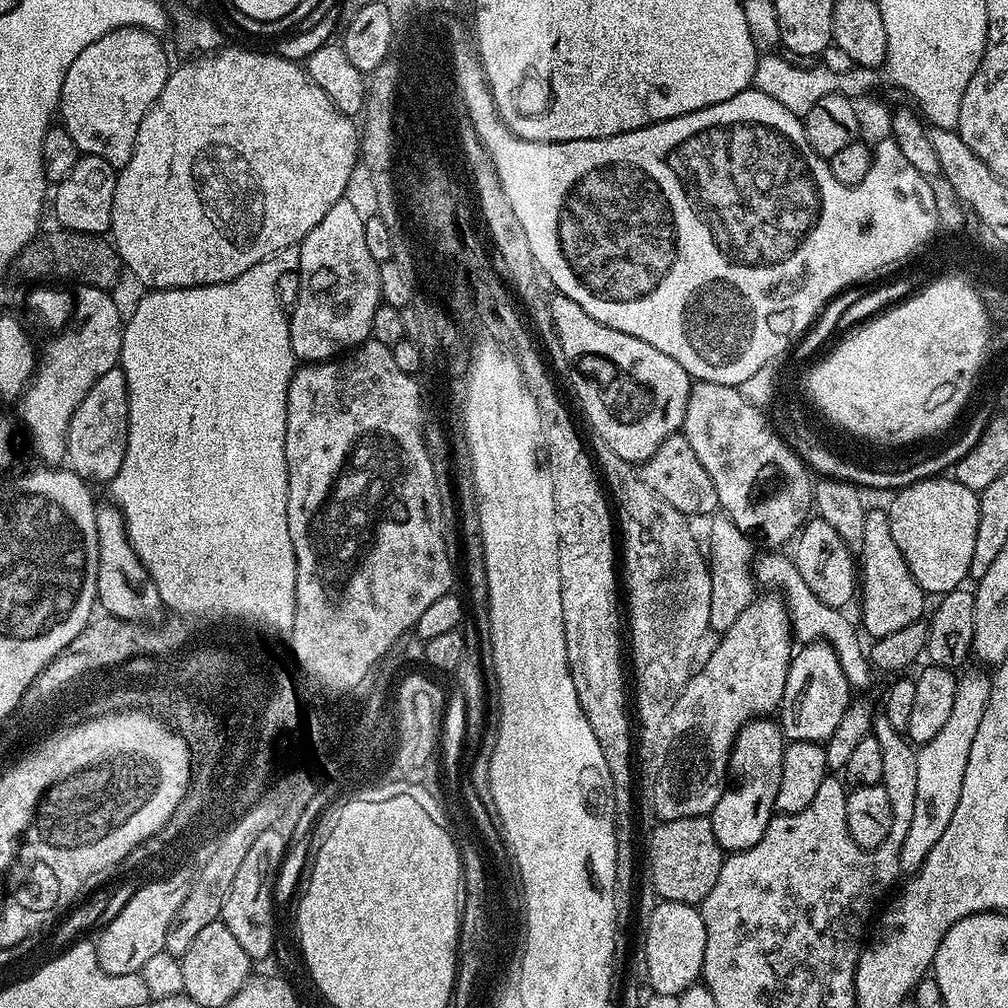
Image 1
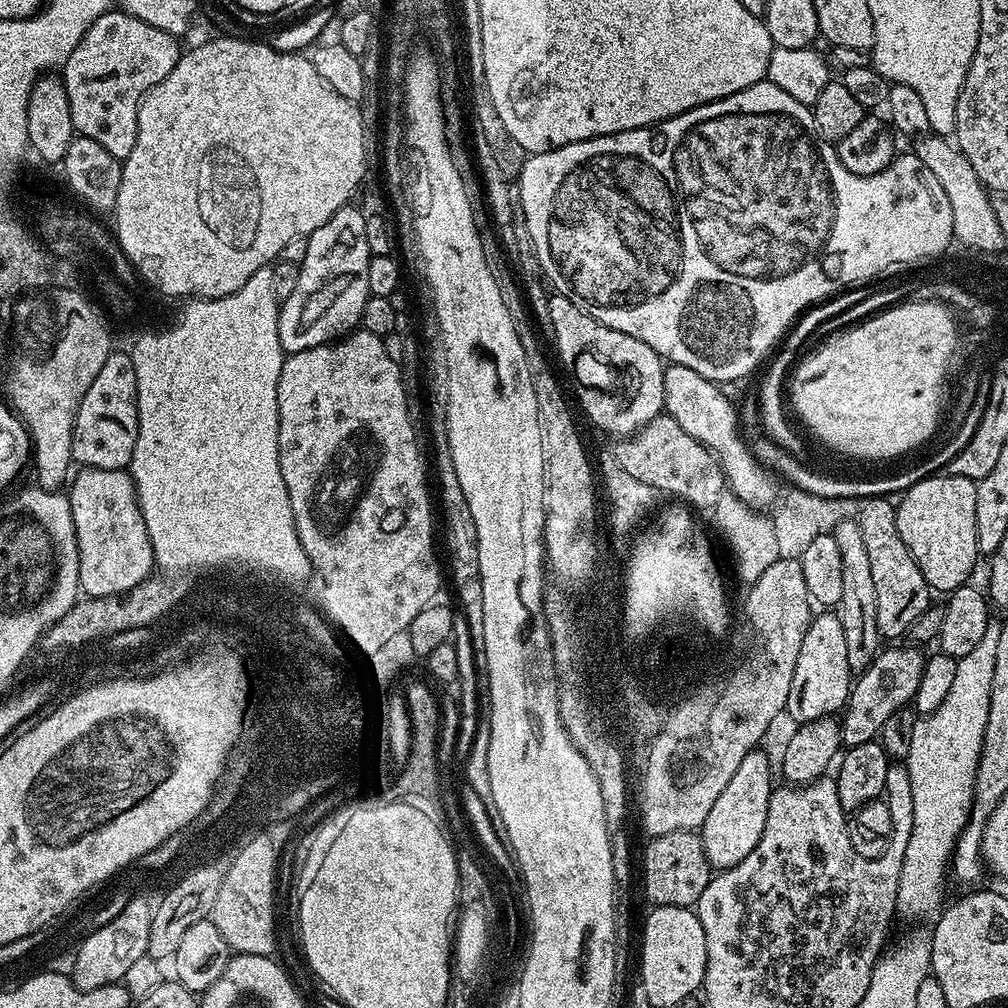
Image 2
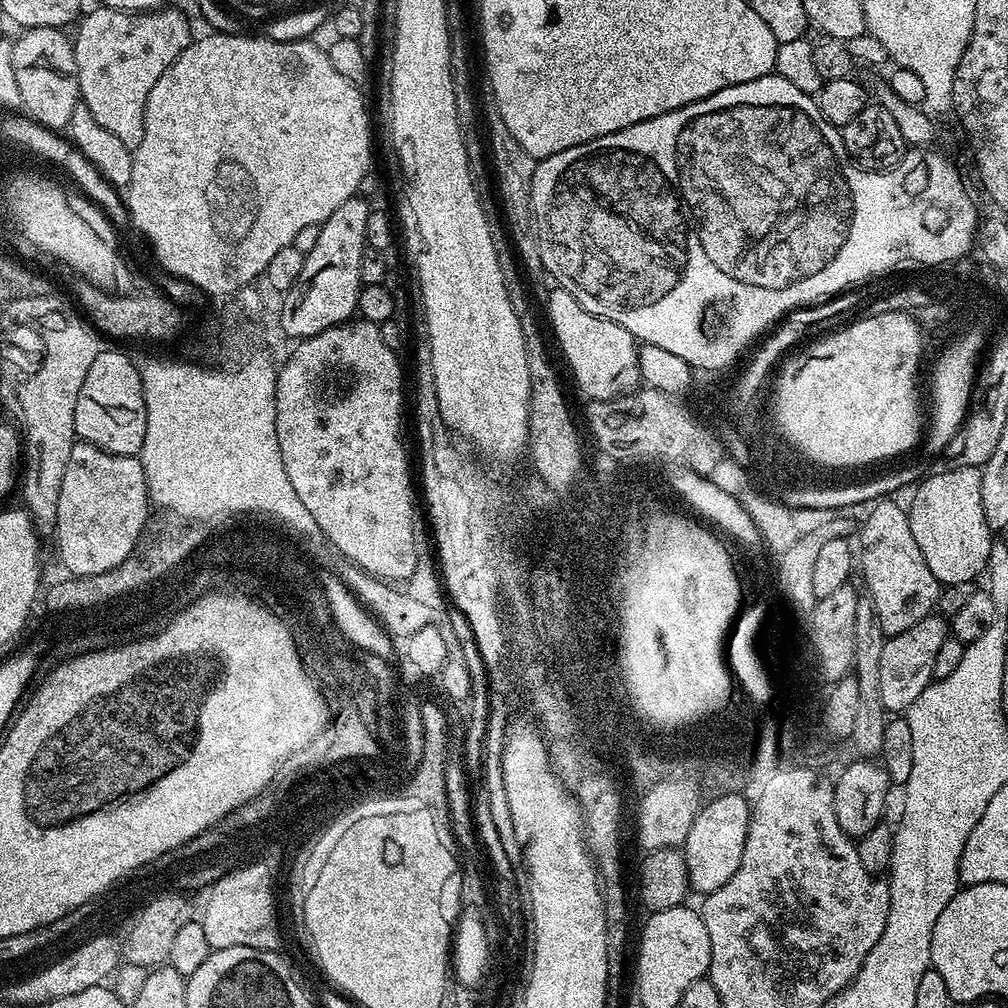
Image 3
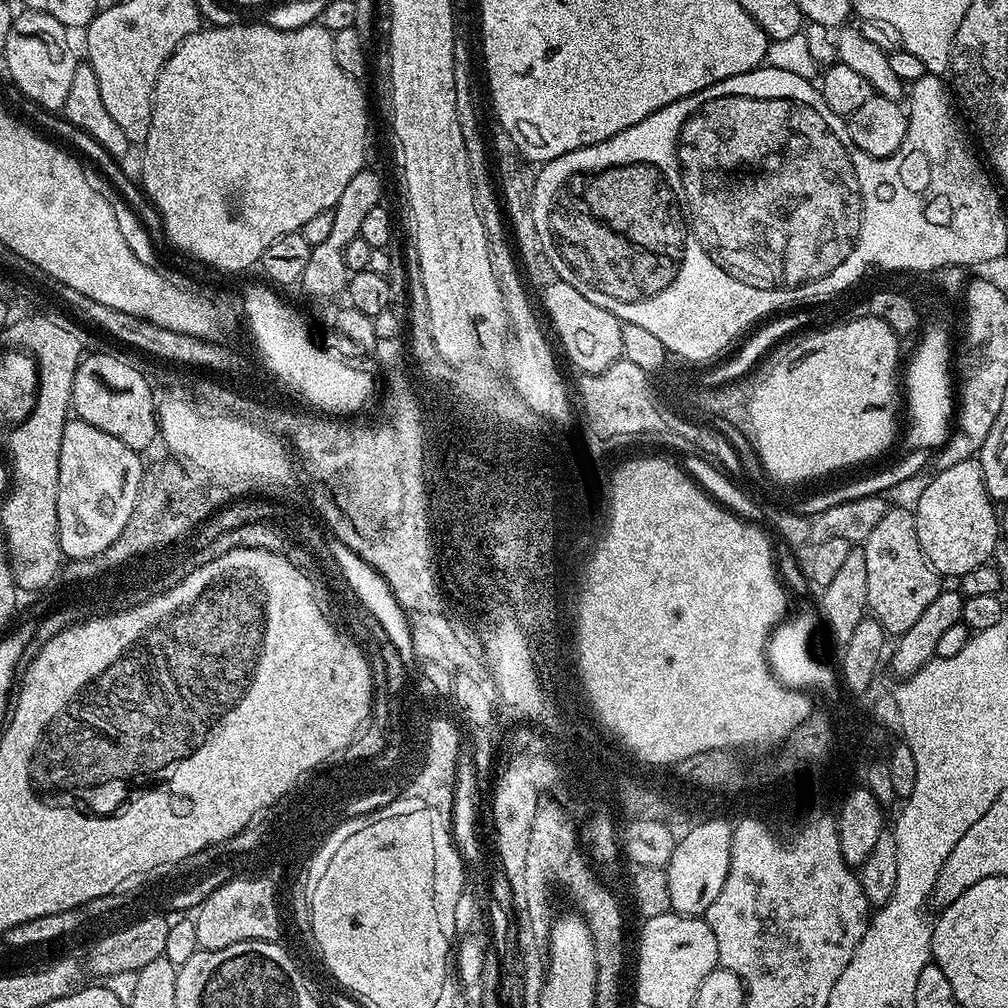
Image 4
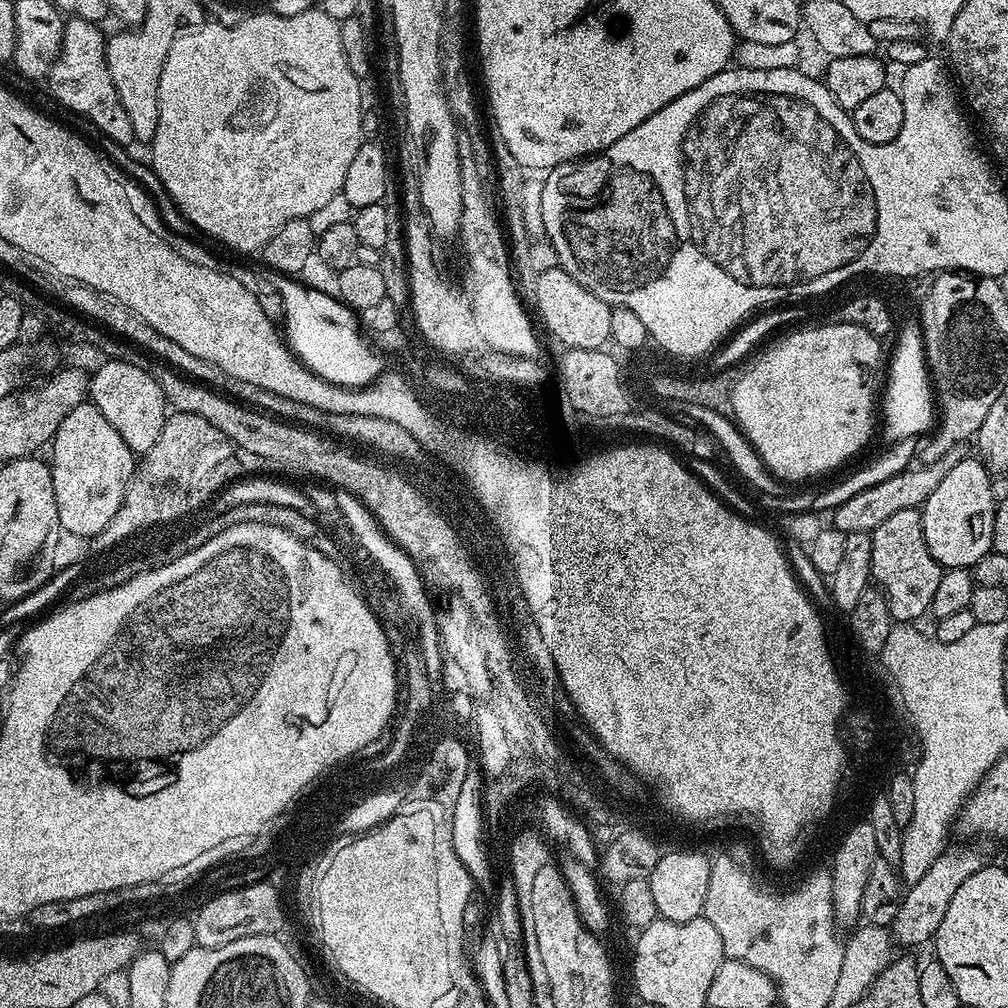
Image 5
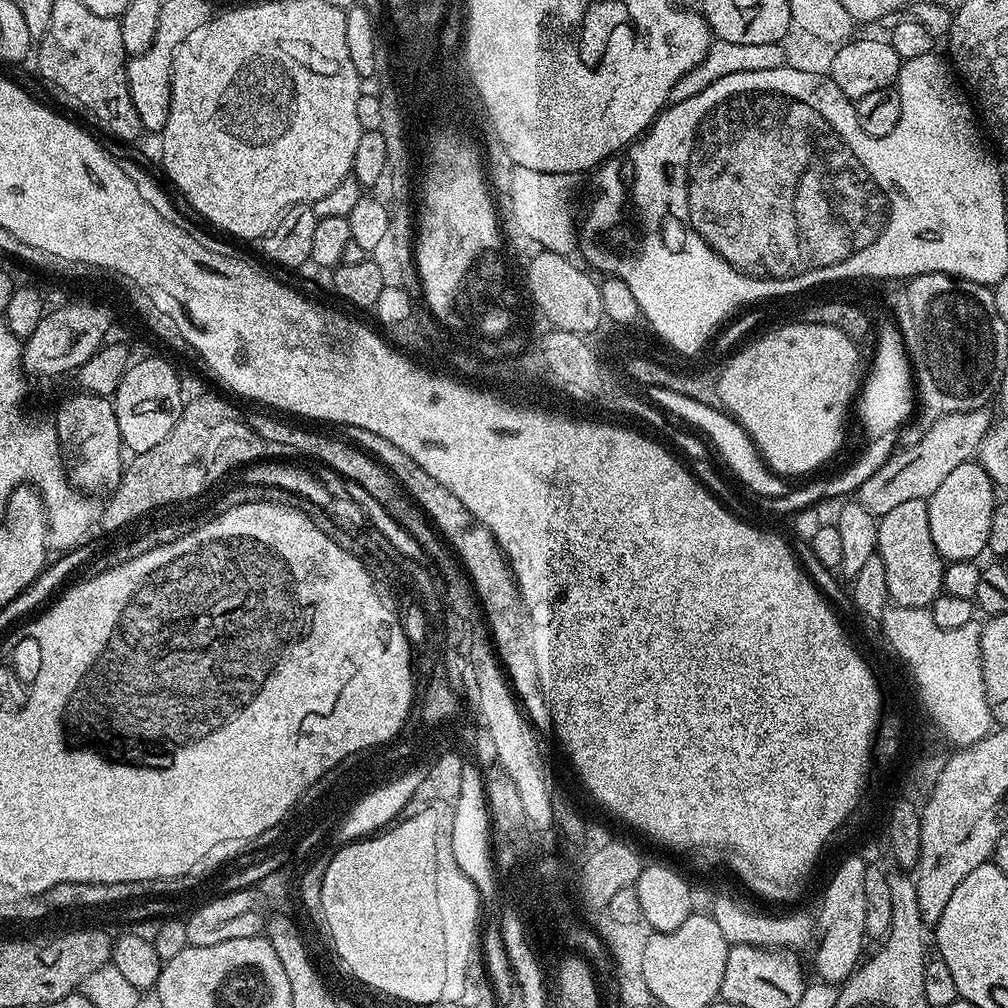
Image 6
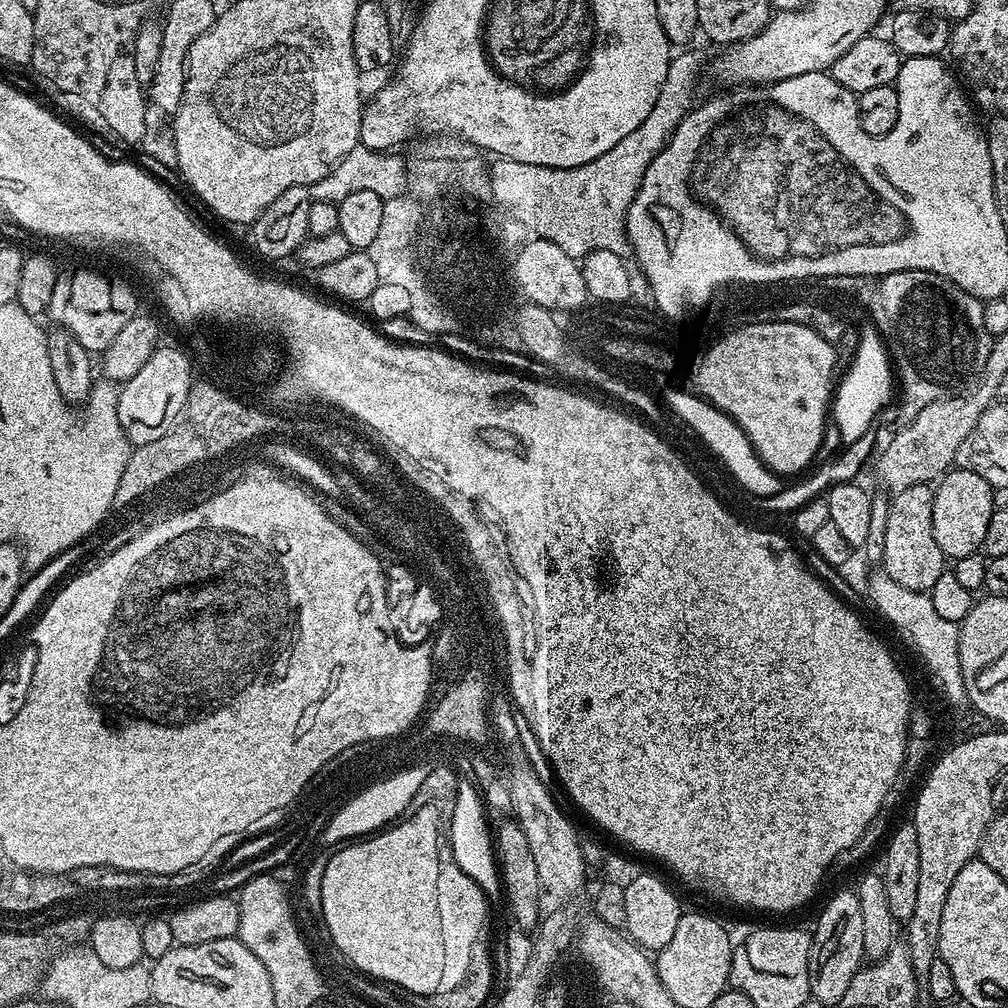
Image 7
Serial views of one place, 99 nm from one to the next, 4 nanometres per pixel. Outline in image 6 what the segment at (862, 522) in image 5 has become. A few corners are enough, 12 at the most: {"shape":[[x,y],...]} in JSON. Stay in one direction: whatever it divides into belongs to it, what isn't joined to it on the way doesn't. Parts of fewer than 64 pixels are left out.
{"shape":[[987,407],[944,415],[856,491],[877,518],[975,457]]}

